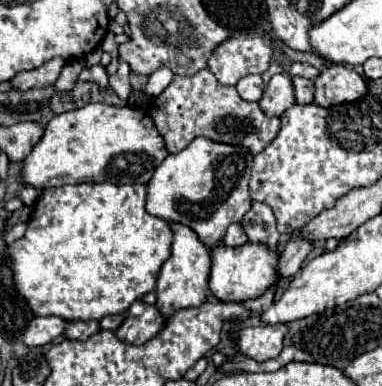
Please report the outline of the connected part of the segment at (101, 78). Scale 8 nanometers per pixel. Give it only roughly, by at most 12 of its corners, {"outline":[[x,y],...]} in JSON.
{"outline":[[102,65],[82,69],[80,81],[94,81],[108,87],[108,75]]}

